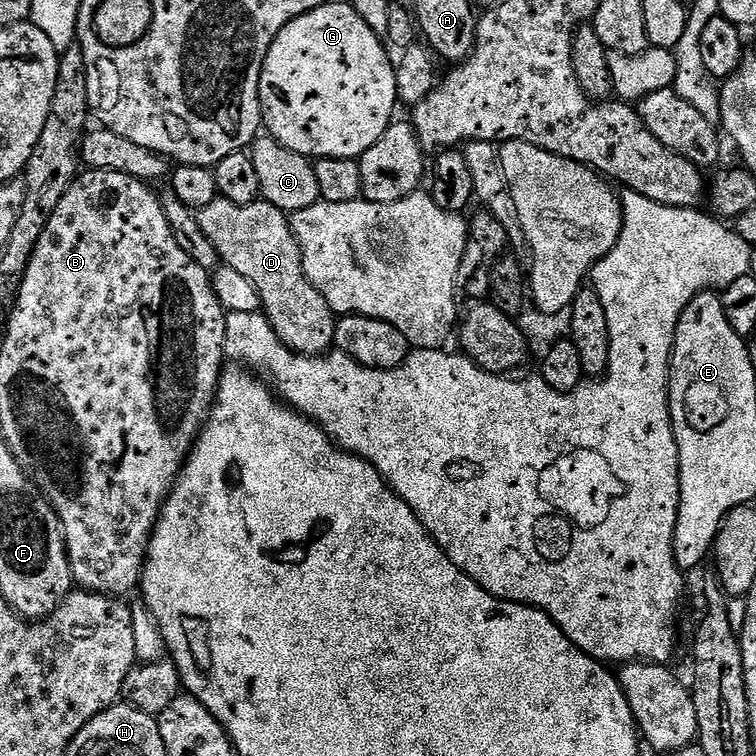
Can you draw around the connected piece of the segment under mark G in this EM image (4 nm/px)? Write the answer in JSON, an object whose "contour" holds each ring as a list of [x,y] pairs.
{"contour":[[[329,2],[318,10],[310,10],[306,14],[291,20],[280,31],[278,38],[274,38],[274,42],[264,59],[262,74],[260,75],[260,111],[262,113],[262,124],[267,135],[277,140],[282,146],[309,158],[350,158],[355,160],[363,156],[366,150],[370,150],[370,146],[374,146],[374,142],[378,142],[382,138],[382,134],[388,128],[388,125],[393,123],[395,116],[392,115],[395,114],[396,108],[398,109],[396,69],[393,57],[388,57],[387,51],[389,52],[389,49],[386,47],[385,41],[376,36],[374,30],[370,30],[370,26],[366,26],[366,22],[348,2],[344,2],[344,4]]]}

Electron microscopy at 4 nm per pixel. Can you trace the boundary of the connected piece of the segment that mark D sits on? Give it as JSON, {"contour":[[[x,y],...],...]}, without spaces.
{"contour":[[[217,198],[205,208],[199,209],[198,215],[202,230],[206,238],[214,242],[221,261],[227,267],[238,270],[238,274],[244,275],[249,282],[254,282],[260,295],[263,315],[268,317],[281,342],[301,356],[318,356],[329,351],[336,339],[338,317],[326,302],[326,298],[322,298],[320,291],[306,278],[300,244],[292,232],[289,217],[282,210],[278,210],[278,206],[268,204],[263,198],[246,206],[238,206],[229,200]]]}

